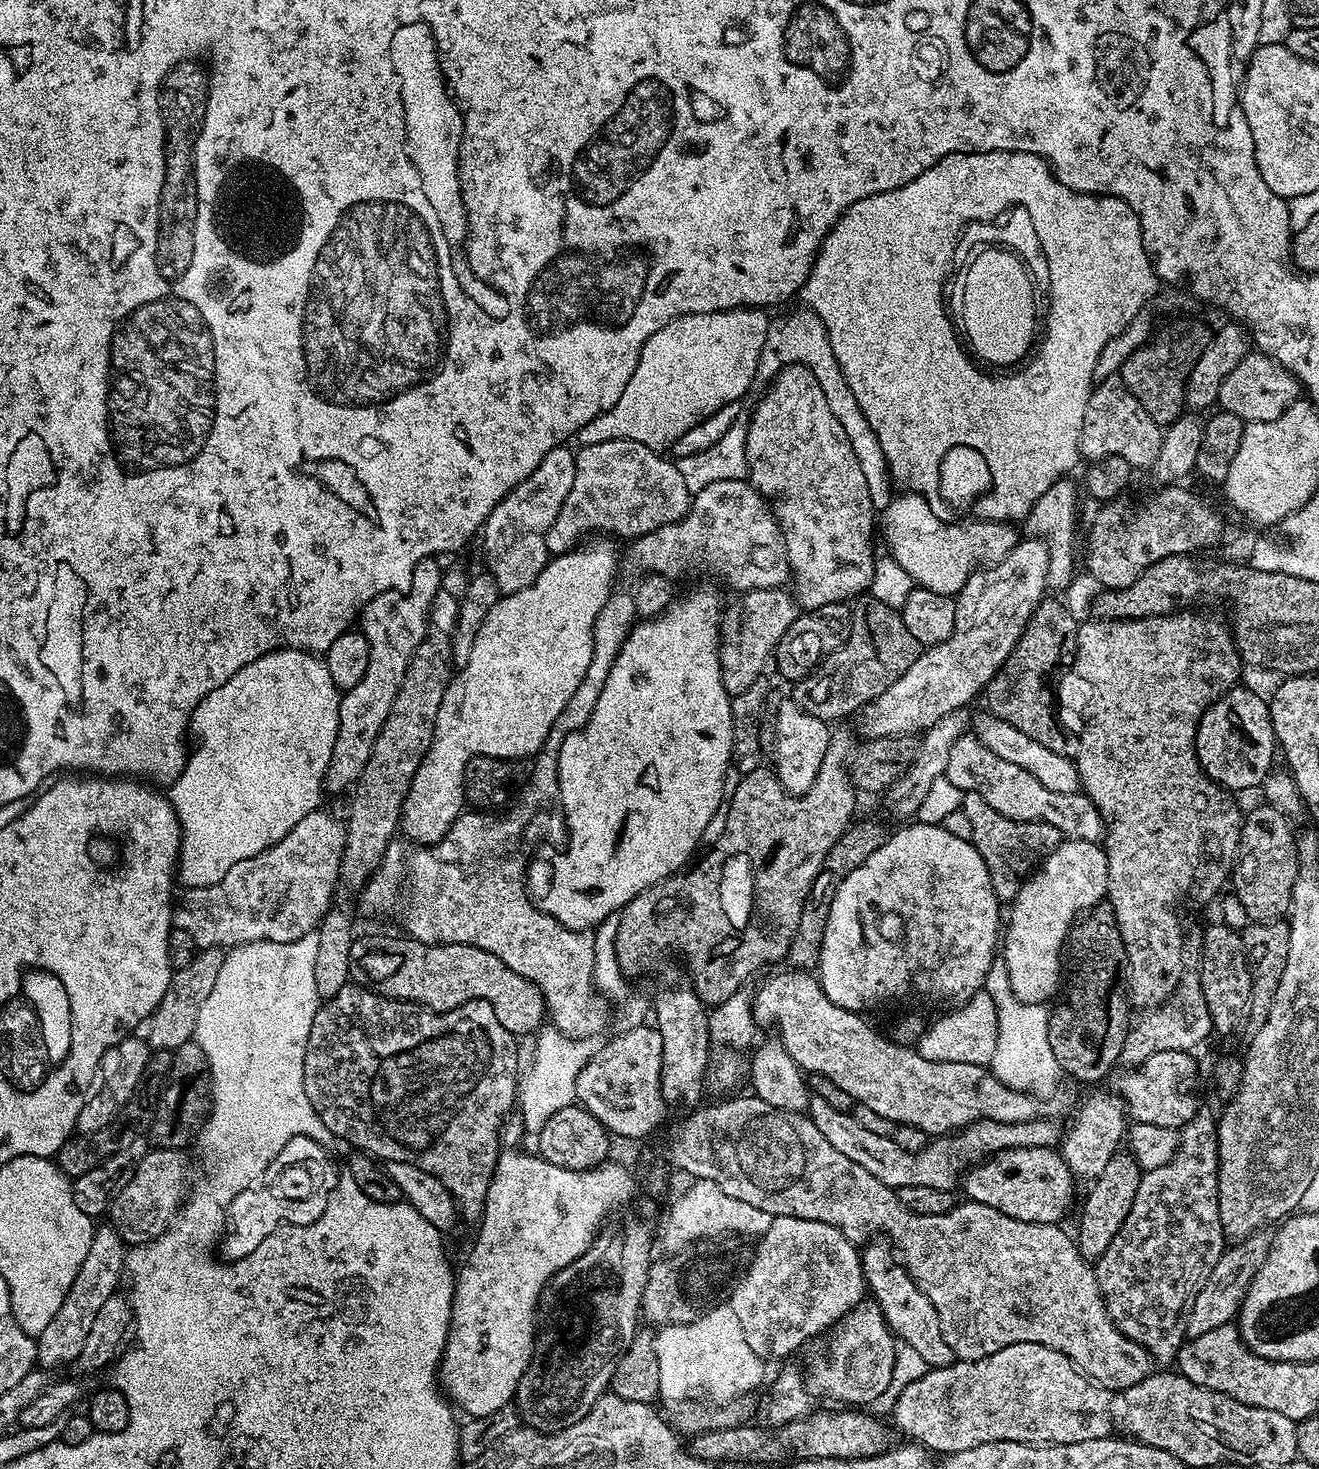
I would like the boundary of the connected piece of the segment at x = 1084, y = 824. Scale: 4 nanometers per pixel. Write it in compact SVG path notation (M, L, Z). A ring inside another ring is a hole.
M975 735L960 736L954 746L950 746L944 776L951 784L958 786L961 793L976 792L986 798L998 814L1011 820L1041 820L1057 828L1061 837L1096 842L1106 831L1104 819L1090 797L1083 794L1054 794L1054 790L1046 790L1034 774L1022 770L1022 766L1014 766L1014 762L1006 762L1006 758L998 758L998 754L994 754L994 750L986 747Z

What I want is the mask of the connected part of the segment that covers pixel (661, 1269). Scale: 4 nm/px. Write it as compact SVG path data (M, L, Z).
M723 1235L699 1240L684 1251L664 1254L661 1260L660 1257L653 1259L648 1267L646 1290L640 1299L643 1319L655 1326L696 1323L711 1308L719 1308L731 1301L732 1291L747 1272L753 1255L753 1245L747 1239Z

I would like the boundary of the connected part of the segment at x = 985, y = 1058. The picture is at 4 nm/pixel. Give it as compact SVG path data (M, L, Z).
M983 990L975 992L953 1012L940 1016L925 1027L918 1037L918 1051L930 1062L974 1062L991 1065L994 1046L998 1046L998 1010L994 1010L994 998Z

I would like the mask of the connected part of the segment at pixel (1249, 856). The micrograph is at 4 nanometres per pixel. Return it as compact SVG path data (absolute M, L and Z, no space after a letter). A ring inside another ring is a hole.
M1260 802L1257 808L1247 809L1240 825L1240 851L1236 854L1236 862L1232 866L1230 877L1231 891L1242 902L1249 921L1263 922L1279 920L1287 917L1288 908L1292 904L1294 882L1300 873L1300 849L1297 833L1292 833L1292 824L1285 813L1271 808L1268 803Z

